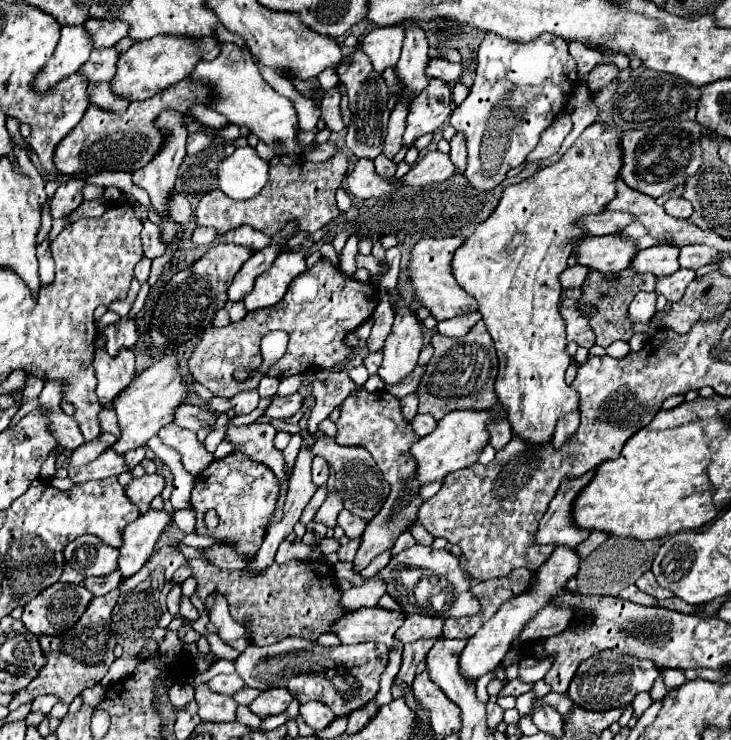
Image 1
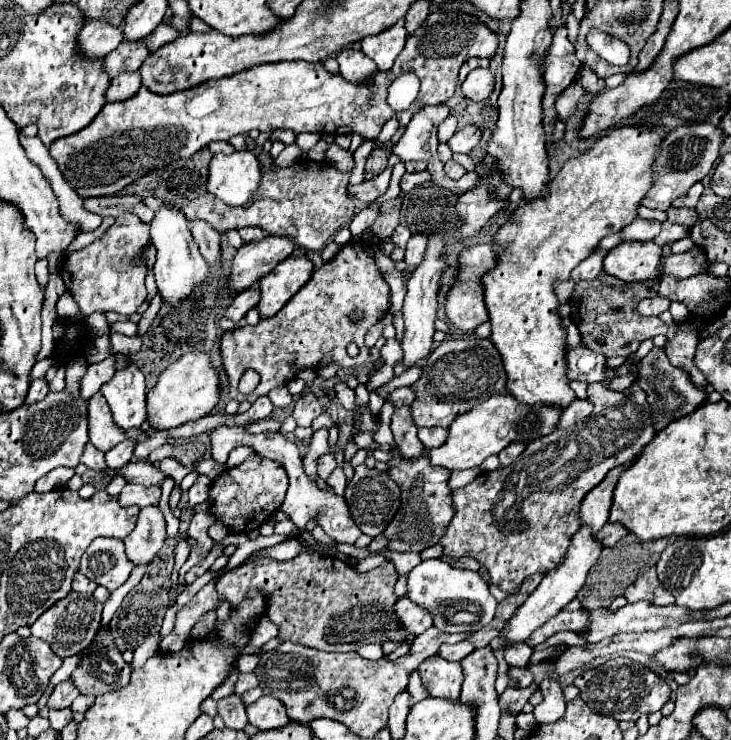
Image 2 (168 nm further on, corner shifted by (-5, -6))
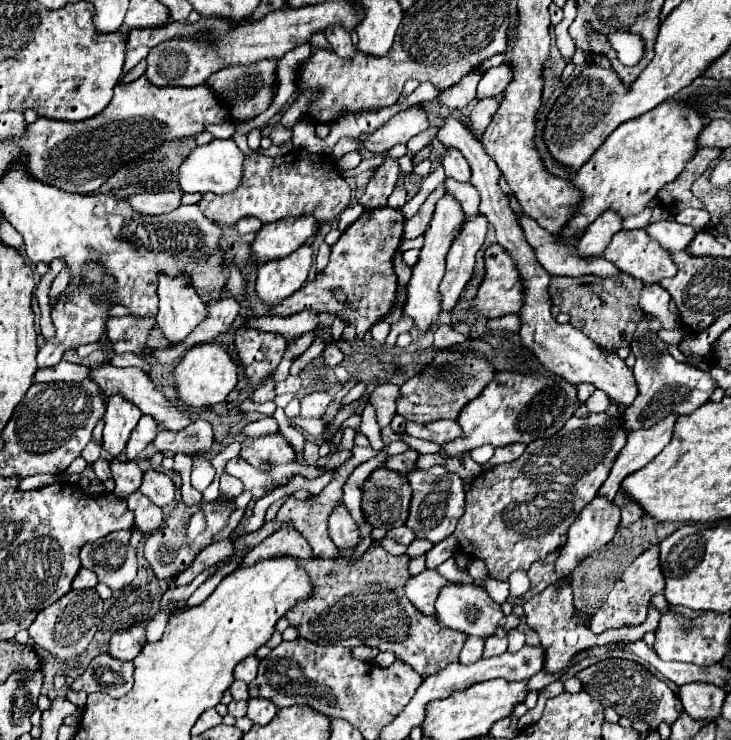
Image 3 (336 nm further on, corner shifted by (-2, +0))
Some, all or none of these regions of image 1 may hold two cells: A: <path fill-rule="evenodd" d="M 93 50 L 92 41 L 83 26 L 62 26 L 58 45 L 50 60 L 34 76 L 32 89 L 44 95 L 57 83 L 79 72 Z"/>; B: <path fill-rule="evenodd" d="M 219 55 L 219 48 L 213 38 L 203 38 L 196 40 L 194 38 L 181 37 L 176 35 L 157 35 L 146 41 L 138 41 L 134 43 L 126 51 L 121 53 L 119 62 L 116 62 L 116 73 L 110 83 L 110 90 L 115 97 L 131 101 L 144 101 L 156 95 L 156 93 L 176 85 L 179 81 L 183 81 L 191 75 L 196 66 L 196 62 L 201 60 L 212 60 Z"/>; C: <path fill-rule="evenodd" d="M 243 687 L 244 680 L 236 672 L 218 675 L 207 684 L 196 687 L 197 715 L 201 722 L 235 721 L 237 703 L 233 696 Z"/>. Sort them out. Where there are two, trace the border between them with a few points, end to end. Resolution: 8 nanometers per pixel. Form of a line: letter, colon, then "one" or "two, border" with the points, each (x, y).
A: one
B: one
C: two, border (207, 684), (214, 692), (228, 694), (232, 697)

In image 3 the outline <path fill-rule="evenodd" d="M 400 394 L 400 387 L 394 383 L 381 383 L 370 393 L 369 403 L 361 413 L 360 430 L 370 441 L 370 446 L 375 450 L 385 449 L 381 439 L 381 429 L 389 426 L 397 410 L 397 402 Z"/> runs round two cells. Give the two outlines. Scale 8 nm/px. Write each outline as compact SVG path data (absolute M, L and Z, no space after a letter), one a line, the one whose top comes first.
M382 382L370 393L369 402L372 406L375 406L377 425L380 428L388 427L391 419L394 418L394 415L397 415L397 402L400 396L400 387L391 382Z
M366 403L366 407L361 413L361 422L360 422L360 430L358 432L363 433L368 440L370 441L370 446L375 450L383 450L385 449L385 445L381 439L381 429L379 425L377 425L377 418L375 415L375 406L372 406L369 403Z

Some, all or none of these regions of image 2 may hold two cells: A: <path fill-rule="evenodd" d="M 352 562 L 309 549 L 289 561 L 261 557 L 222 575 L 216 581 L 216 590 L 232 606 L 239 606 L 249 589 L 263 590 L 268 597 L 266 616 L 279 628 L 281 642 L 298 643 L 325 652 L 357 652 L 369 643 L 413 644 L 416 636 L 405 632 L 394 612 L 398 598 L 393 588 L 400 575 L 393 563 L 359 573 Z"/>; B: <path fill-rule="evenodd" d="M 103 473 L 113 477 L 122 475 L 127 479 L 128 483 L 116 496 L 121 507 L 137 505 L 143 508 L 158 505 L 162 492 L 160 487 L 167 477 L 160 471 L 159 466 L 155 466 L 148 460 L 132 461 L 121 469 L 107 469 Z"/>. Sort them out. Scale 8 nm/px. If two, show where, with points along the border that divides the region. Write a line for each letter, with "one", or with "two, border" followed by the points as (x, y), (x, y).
A: one
B: two, border (128, 482), (139, 483), (145, 486), (156, 485), (159, 488)

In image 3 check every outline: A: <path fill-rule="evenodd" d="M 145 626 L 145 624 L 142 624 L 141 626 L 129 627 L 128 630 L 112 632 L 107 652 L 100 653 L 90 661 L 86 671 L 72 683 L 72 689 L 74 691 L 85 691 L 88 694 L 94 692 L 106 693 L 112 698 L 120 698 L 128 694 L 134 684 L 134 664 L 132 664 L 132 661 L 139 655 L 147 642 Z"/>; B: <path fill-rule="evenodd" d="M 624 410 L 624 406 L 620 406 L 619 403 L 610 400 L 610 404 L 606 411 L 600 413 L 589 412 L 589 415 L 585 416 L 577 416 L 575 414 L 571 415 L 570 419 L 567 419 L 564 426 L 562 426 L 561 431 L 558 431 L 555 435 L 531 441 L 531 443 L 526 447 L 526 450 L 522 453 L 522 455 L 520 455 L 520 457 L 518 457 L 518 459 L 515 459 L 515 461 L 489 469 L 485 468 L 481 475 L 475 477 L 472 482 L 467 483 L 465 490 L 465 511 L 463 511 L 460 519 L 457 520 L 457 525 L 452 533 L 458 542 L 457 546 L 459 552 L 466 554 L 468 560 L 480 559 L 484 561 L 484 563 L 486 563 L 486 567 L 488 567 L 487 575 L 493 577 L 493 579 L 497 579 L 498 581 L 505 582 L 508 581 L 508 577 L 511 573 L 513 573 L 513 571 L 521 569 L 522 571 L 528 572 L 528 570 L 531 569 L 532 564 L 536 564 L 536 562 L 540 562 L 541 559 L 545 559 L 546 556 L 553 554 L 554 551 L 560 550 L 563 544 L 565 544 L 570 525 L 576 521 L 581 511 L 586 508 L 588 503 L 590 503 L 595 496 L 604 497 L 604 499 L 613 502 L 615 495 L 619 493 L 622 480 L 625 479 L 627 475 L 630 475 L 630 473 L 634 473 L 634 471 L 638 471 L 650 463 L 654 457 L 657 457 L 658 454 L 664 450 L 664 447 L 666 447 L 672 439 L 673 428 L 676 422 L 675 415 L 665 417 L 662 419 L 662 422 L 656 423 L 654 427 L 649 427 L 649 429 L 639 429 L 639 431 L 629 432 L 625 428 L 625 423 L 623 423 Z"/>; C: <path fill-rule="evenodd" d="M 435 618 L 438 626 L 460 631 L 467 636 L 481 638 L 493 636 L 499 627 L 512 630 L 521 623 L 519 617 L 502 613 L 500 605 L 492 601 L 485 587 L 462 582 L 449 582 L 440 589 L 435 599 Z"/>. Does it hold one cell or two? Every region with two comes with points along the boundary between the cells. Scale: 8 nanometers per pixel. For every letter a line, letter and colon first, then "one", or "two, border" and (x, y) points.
A: two, border (106, 652), (117, 658), (131, 661)
B: two, border (629, 432), (625, 445), (614, 459), (606, 478), (597, 488), (597, 495)
C: one

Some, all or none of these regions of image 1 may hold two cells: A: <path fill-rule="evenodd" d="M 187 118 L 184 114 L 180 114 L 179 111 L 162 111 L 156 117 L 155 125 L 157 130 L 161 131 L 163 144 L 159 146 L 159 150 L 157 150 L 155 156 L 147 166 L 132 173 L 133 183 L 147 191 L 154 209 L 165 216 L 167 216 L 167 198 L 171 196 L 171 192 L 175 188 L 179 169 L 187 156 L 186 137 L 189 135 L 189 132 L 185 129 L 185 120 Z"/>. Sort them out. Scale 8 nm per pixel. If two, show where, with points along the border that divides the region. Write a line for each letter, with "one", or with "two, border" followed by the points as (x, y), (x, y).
A: one

